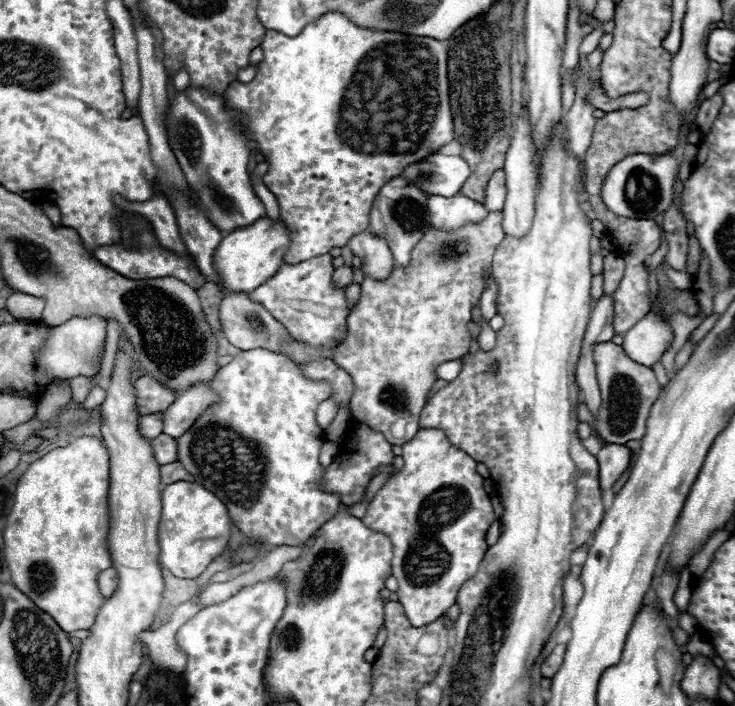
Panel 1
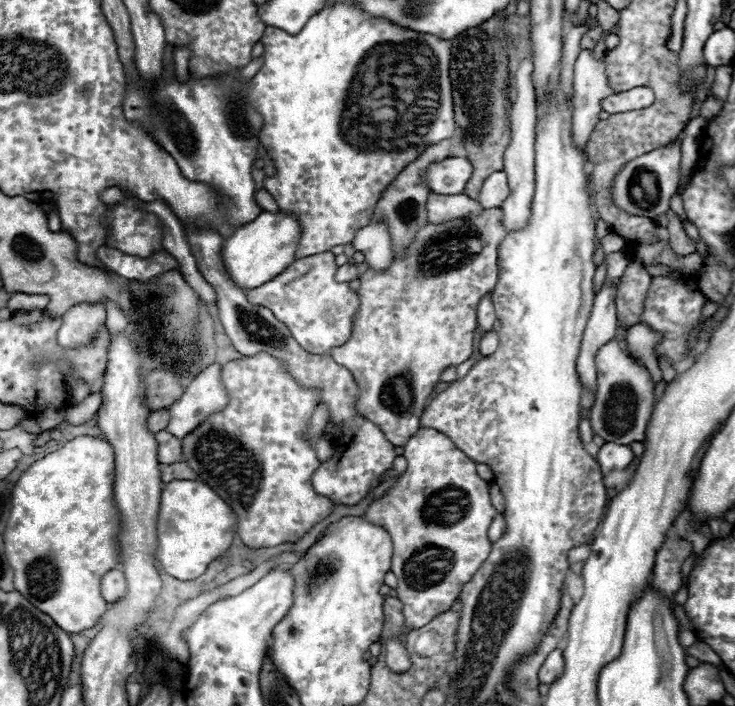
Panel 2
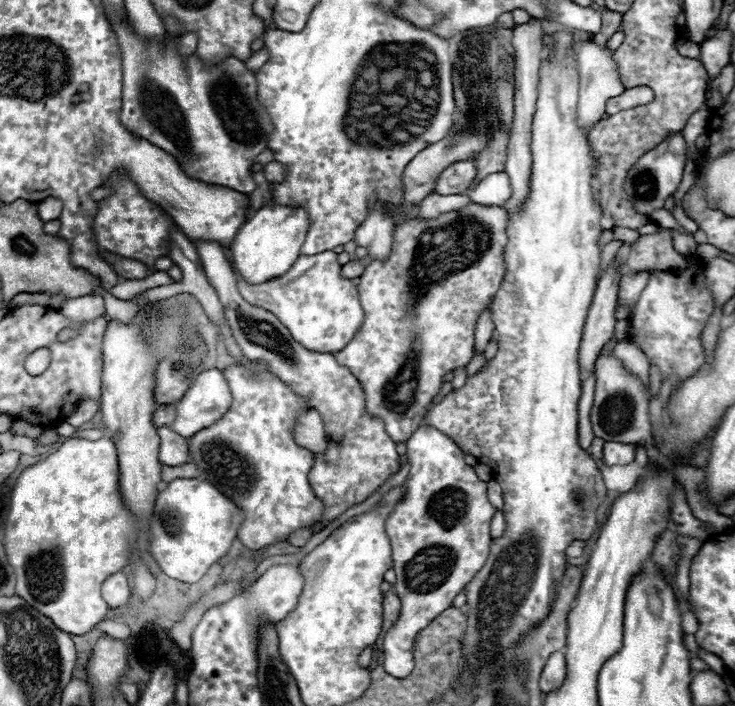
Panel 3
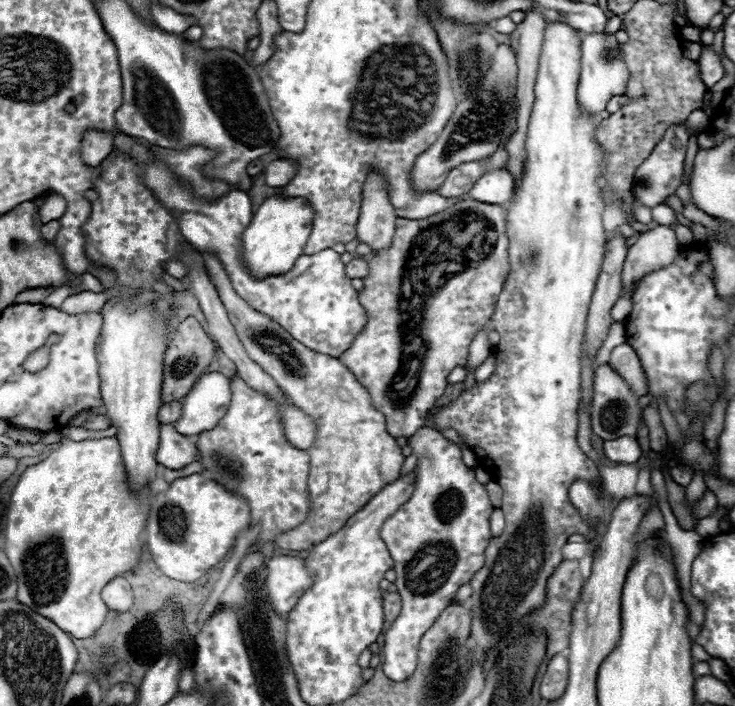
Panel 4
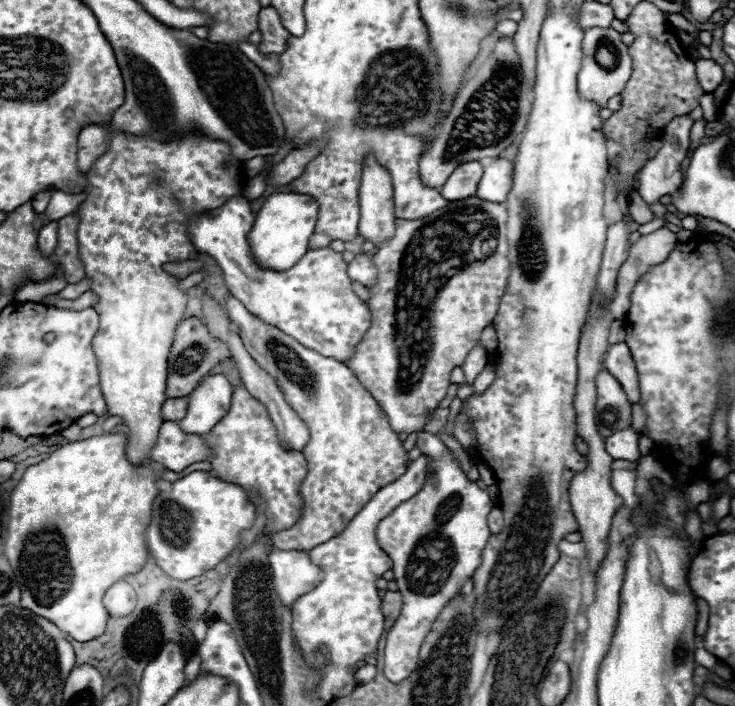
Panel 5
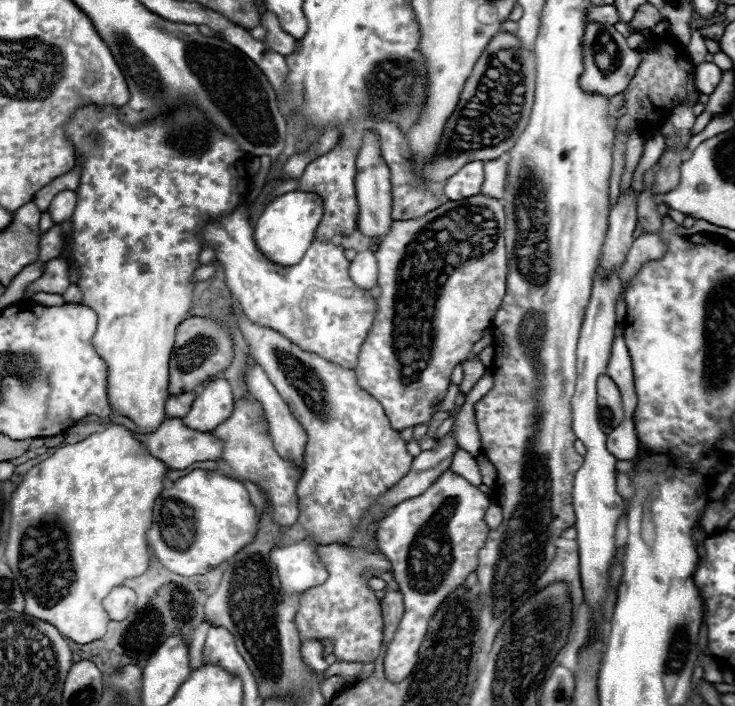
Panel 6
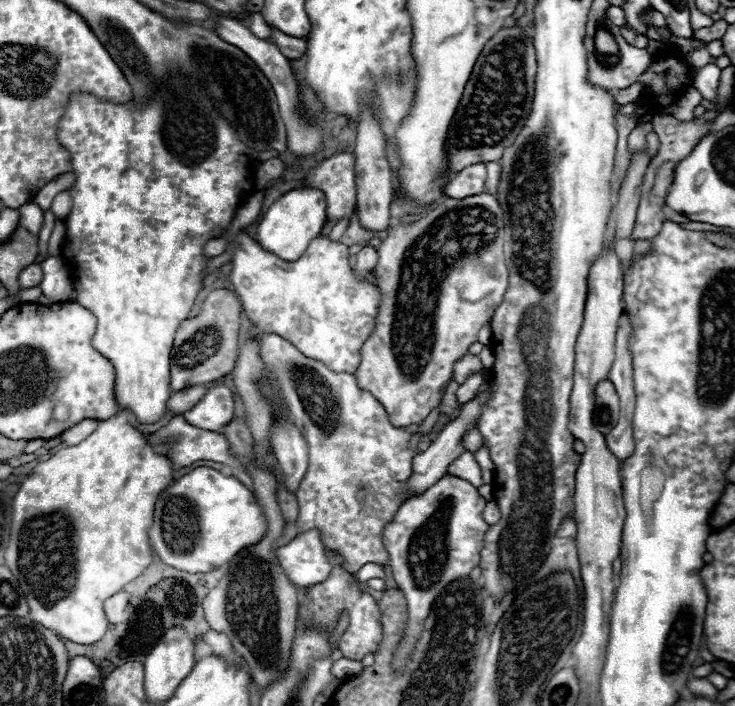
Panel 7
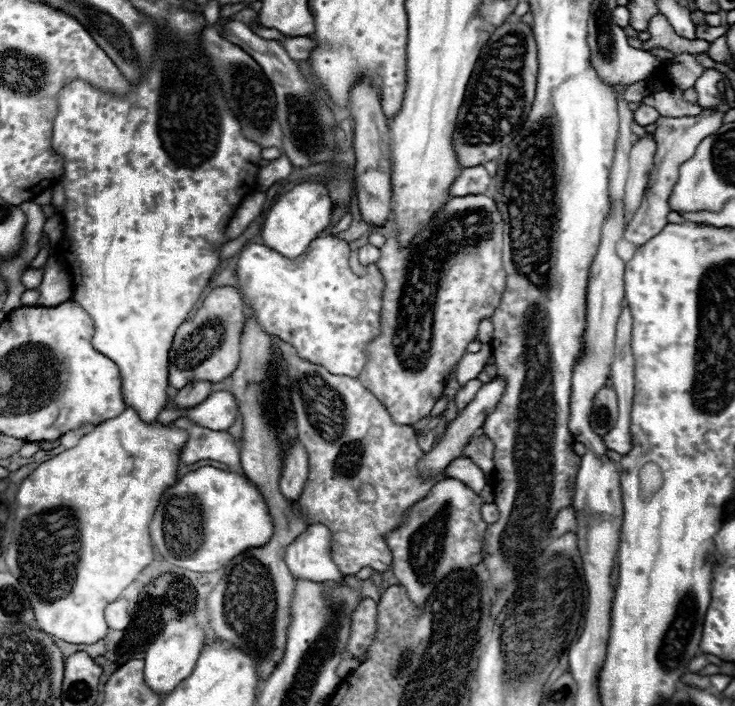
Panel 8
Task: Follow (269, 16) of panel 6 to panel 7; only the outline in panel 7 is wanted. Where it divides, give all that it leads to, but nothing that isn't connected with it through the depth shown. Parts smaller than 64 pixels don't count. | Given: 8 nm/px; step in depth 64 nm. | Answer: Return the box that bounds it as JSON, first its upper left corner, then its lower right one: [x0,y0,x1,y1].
[268,26,306,58]

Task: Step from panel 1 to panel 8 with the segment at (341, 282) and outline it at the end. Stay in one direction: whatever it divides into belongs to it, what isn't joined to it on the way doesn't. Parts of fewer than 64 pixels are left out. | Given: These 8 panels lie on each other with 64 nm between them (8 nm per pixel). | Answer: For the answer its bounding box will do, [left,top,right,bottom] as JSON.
[358,244,380,266]

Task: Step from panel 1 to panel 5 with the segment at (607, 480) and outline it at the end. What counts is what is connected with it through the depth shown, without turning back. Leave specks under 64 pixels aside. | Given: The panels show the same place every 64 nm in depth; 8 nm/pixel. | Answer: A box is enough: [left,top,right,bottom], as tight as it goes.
[606,428,640,462]

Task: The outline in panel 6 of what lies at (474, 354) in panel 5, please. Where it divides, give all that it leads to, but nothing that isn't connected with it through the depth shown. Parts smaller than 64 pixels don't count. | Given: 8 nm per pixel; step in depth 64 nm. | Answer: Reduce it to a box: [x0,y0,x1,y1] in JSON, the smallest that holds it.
[460,356,486,394]

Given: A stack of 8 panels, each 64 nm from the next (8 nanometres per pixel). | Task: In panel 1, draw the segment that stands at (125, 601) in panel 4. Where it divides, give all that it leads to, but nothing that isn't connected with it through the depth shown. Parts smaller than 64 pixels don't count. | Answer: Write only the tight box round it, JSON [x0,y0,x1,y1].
[98,568,118,598]

